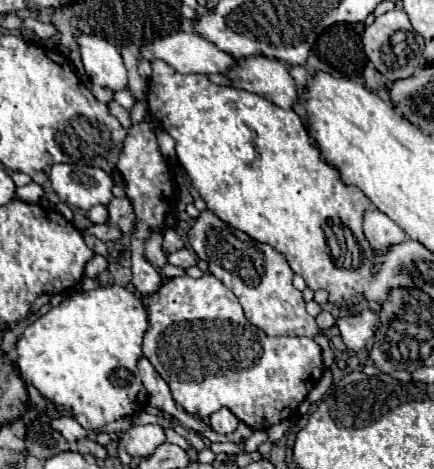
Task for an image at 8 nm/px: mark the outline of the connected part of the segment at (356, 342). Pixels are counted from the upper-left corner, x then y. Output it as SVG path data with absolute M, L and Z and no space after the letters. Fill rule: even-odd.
M363 309L357 315L345 315L337 319L337 327L341 331L341 339L351 353L357 353L367 347L373 339L377 315L371 309Z

